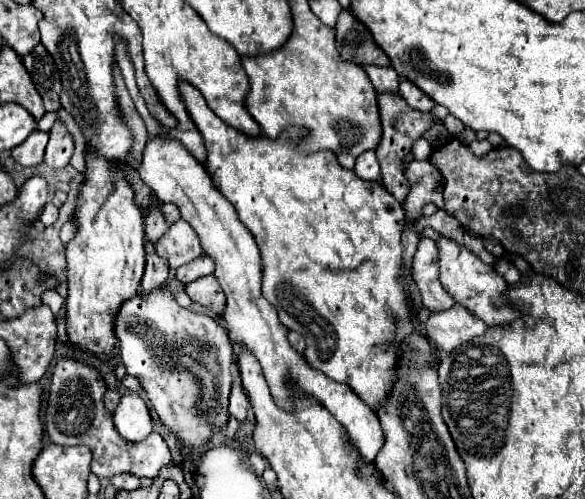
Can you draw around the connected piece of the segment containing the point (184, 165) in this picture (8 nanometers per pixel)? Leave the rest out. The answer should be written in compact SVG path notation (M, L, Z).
M151 138L145 144L141 164L133 164L141 180L155 192L161 202L173 202L181 210L181 218L193 226L197 232L203 252L215 262L215 278L227 296L223 318L227 322L229 338L237 344L249 348L259 360L265 380L271 388L271 394L277 406L291 410L291 392L287 390L285 380L293 378L301 392L315 396L333 418L347 430L349 440L359 448L365 462L375 462L379 448L383 446L383 430L379 418L353 394L345 384L333 382L325 374L313 370L301 354L297 354L287 342L287 328L279 322L275 308L261 294L261 258L259 248L239 222L235 208L227 198L213 186L207 170L181 146L181 142L171 138Z

